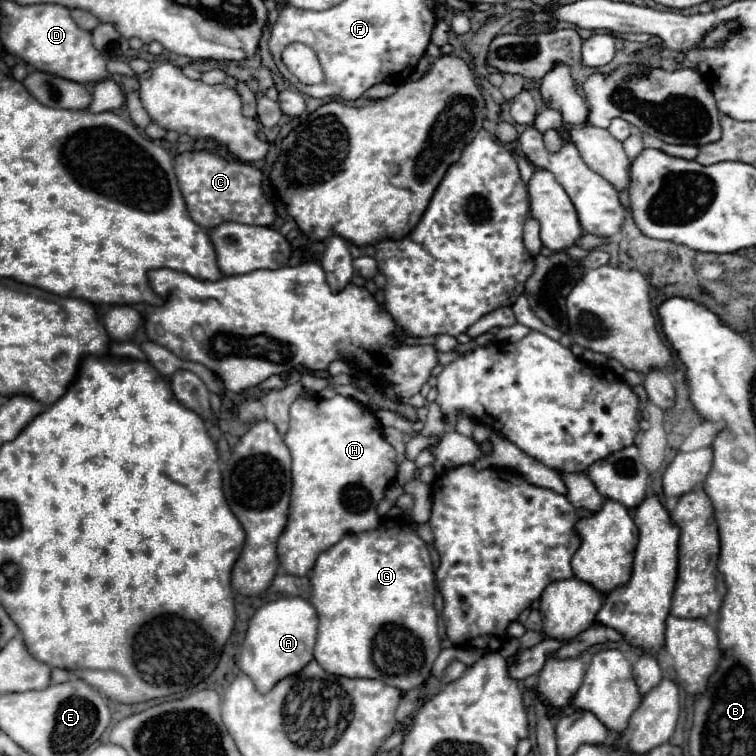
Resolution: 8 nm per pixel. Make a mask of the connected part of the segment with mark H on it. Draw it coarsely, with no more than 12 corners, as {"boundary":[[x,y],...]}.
{"boundary":[[353,398],[291,404],[289,522],[307,576],[341,536],[381,526],[393,446]]}

